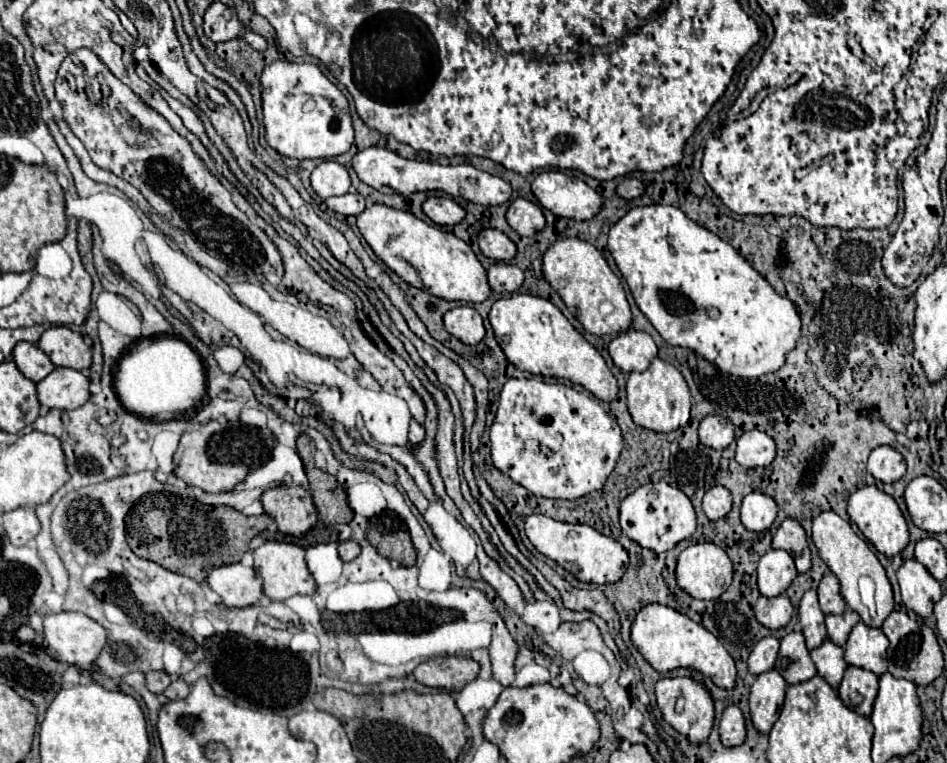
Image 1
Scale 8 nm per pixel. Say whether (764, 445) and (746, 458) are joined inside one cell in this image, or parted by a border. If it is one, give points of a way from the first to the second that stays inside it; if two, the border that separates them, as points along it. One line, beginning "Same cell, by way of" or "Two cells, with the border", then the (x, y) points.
Same cell, by way of (753, 446)

